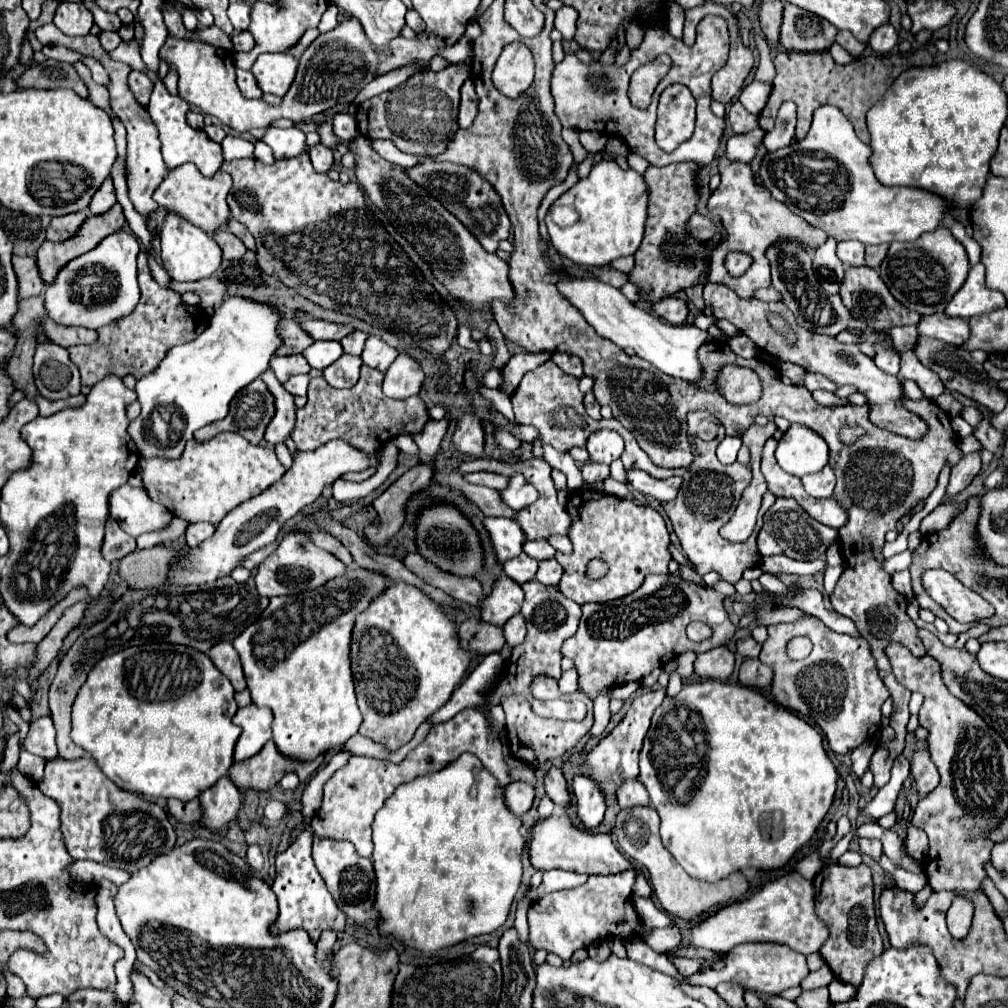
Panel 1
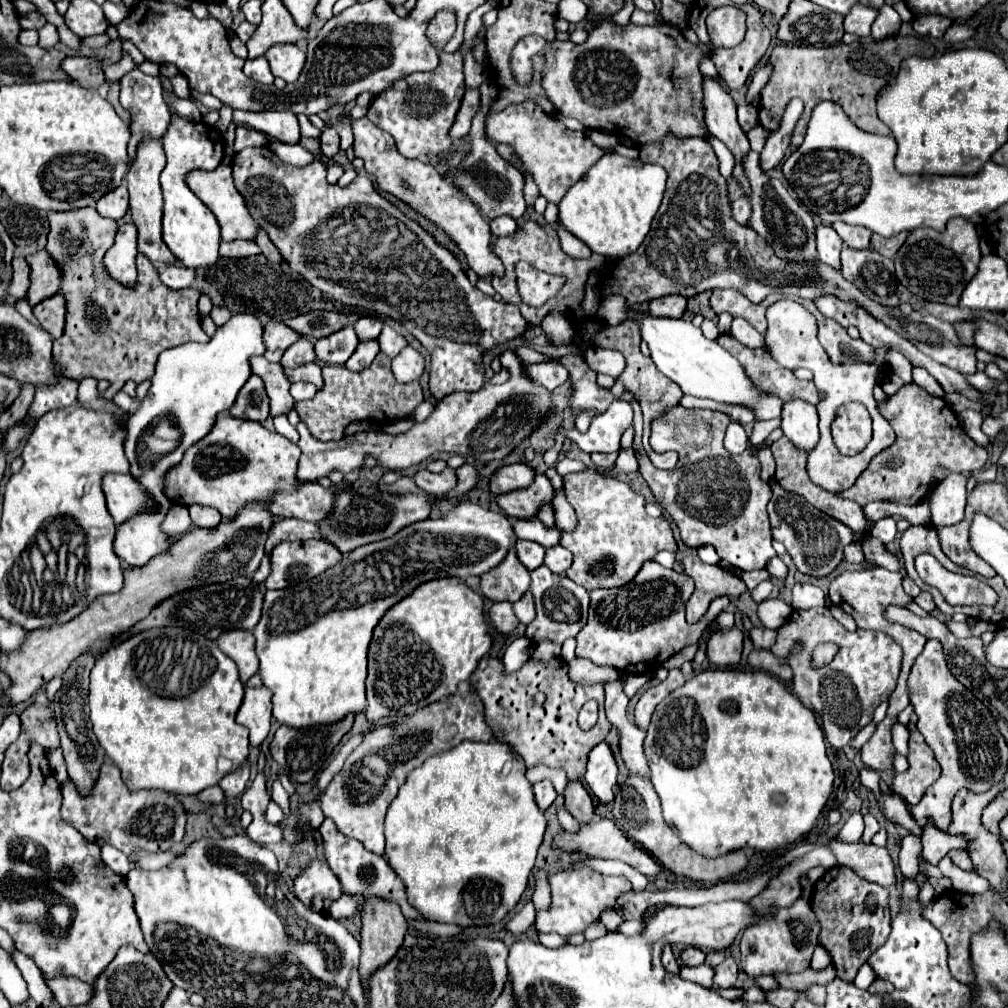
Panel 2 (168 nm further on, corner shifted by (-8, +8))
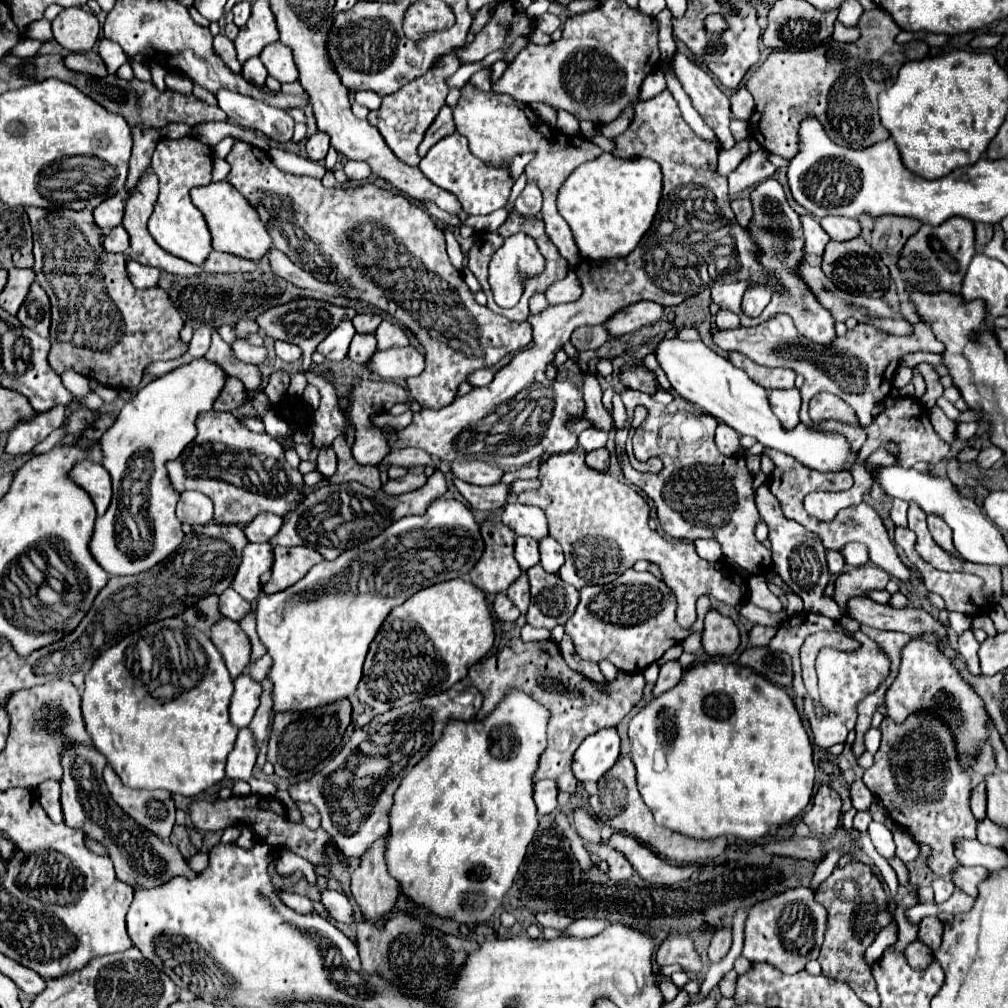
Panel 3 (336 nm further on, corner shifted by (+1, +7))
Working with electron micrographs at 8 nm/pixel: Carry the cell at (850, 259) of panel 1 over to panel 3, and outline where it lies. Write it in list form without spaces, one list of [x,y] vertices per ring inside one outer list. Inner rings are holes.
[[[823,217],[821,227],[825,233],[835,239],[835,241],[847,241],[855,239],[861,235],[861,227],[857,219],[847,219],[847,217]]]

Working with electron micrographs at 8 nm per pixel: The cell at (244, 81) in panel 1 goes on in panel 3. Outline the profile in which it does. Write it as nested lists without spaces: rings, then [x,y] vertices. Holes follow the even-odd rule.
[[[251,57],[251,59],[243,65],[243,77],[245,77],[249,83],[265,85],[267,69],[265,69],[265,65],[261,63],[261,59],[259,59],[259,57]]]

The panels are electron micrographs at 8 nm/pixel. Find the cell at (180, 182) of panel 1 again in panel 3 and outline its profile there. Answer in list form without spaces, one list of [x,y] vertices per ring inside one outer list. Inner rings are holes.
[[[227,181],[211,183],[207,187],[197,187],[191,191],[191,197],[209,225],[215,251],[233,253],[249,261],[261,261],[265,253],[271,249],[271,237],[267,233],[267,227],[263,225],[255,209],[245,201],[245,197],[241,197],[241,193],[235,191]]]

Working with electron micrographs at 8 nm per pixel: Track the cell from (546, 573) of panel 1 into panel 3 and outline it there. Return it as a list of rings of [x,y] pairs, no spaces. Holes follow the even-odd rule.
[[[543,537],[539,541],[539,551],[541,551],[541,565],[547,573],[557,573],[563,565],[563,549],[553,537]]]

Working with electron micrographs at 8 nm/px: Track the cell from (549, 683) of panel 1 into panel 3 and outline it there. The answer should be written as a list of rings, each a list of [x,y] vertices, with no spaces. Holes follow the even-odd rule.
[[[513,639],[513,647],[505,645],[501,651],[475,663],[461,683],[473,685],[483,693],[483,705],[479,717],[487,717],[495,709],[495,705],[503,699],[505,691],[511,687],[529,693],[535,701],[543,703],[551,711],[551,721],[547,731],[549,747],[539,759],[535,781],[555,779],[559,783],[559,789],[569,795],[575,793],[575,785],[577,785],[577,779],[571,771],[575,749],[581,745],[581,741],[587,735],[593,735],[605,727],[615,727],[641,701],[643,687],[645,687],[645,679],[641,673],[619,671],[615,681],[611,681],[607,689],[599,689],[595,681],[583,677],[581,673],[575,673],[563,661],[557,643],[551,639],[535,641],[535,643],[523,643],[519,639]]]

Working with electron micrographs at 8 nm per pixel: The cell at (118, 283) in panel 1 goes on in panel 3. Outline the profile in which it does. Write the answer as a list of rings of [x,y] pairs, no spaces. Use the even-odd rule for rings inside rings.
[[[119,225],[115,229],[111,229],[105,237],[105,247],[109,253],[127,253],[129,249],[129,235],[127,231]]]

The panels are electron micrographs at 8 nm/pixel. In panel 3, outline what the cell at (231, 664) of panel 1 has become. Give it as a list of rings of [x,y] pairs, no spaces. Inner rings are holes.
[[[227,617],[219,619],[211,627],[211,641],[217,647],[217,651],[223,655],[231,677],[233,679],[239,677],[243,669],[249,665],[249,653],[251,653],[249,637],[239,627],[239,623]]]

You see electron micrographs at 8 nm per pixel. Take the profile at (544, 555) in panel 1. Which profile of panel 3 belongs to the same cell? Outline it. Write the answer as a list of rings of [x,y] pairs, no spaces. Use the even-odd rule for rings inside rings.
[[[509,503],[503,509],[501,519],[517,535],[529,535],[537,541],[547,535],[547,517],[539,507],[523,507],[521,503]]]

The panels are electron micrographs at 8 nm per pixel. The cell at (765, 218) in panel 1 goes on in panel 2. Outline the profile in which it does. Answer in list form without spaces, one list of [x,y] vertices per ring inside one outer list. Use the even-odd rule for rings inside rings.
[[[704,78],[704,114],[706,114],[708,130],[718,140],[722,140],[728,146],[728,150],[734,154],[736,166],[734,166],[732,176],[736,178],[738,186],[748,196],[750,184],[748,184],[748,178],[744,176],[742,160],[750,152],[750,144],[748,144],[748,138],[746,138],[746,132],[740,128],[740,124],[736,120],[734,100],[720,86],[720,82],[712,80],[712,78]]]

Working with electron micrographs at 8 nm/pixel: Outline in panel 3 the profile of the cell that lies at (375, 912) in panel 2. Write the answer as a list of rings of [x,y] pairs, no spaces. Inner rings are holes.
[[[379,837],[379,841],[375,841],[375,845],[371,845],[371,849],[367,849],[367,853],[363,853],[363,857],[359,857],[359,863],[351,871],[351,895],[357,901],[359,909],[363,911],[365,919],[373,921],[375,925],[377,925],[377,921],[381,923],[389,915],[389,911],[395,907],[397,895],[399,895],[399,881],[395,881],[391,877],[391,873],[387,871],[385,845],[387,845],[387,837]]]

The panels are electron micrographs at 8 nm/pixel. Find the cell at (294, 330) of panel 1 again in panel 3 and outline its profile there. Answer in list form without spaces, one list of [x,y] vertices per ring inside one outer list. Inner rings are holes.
[[[235,341],[235,345],[231,345],[233,349],[233,355],[243,361],[243,363],[251,363],[251,365],[257,365],[261,363],[265,357],[267,357],[267,349],[265,347],[255,347],[255,345],[249,345],[247,341]]]

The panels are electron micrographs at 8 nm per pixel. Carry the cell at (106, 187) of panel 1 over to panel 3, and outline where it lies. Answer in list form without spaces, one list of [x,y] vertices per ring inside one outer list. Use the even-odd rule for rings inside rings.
[[[117,193],[115,197],[109,197],[107,201],[103,201],[95,211],[95,223],[101,229],[113,229],[121,223],[125,213],[125,197],[121,193]]]

